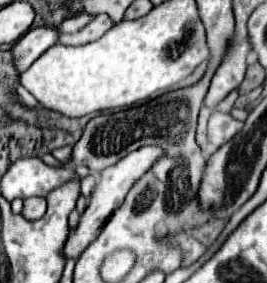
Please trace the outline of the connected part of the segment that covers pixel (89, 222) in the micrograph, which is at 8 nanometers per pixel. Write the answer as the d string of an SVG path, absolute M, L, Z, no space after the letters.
M144 146L144 148L140 148L140 150L136 150L136 152L130 152L128 156L124 156L118 164L108 166L106 170L102 170L100 182L98 182L96 188L92 190L90 200L88 200L88 206L86 206L86 210L80 214L78 226L68 232L68 240L66 240L66 244L64 244L64 258L74 258L74 260L76 260L76 258L84 252L84 248L100 234L104 222L106 222L106 220L112 216L112 212L124 202L124 196L128 194L128 190L132 188L132 184L134 184L160 156L162 156L162 150L160 150L160 148Z

